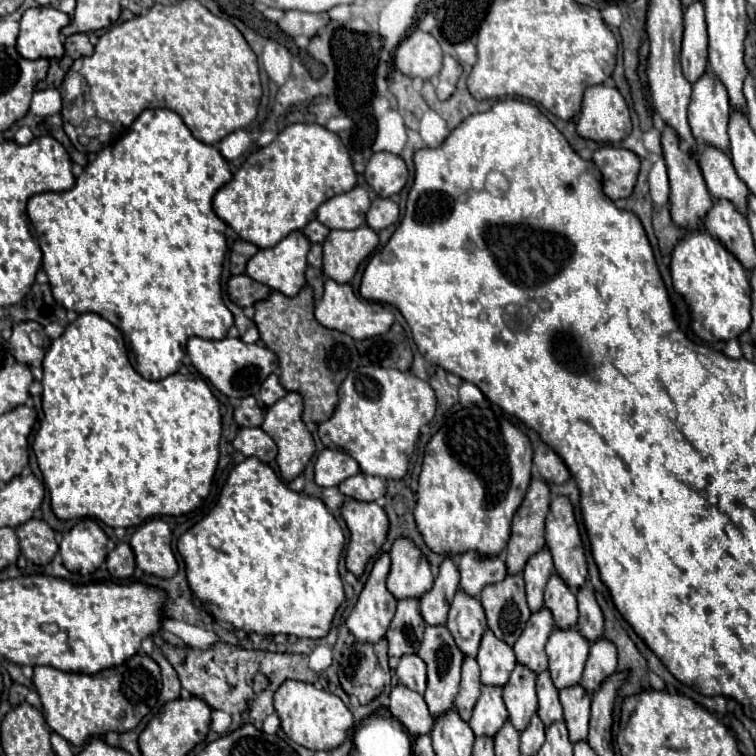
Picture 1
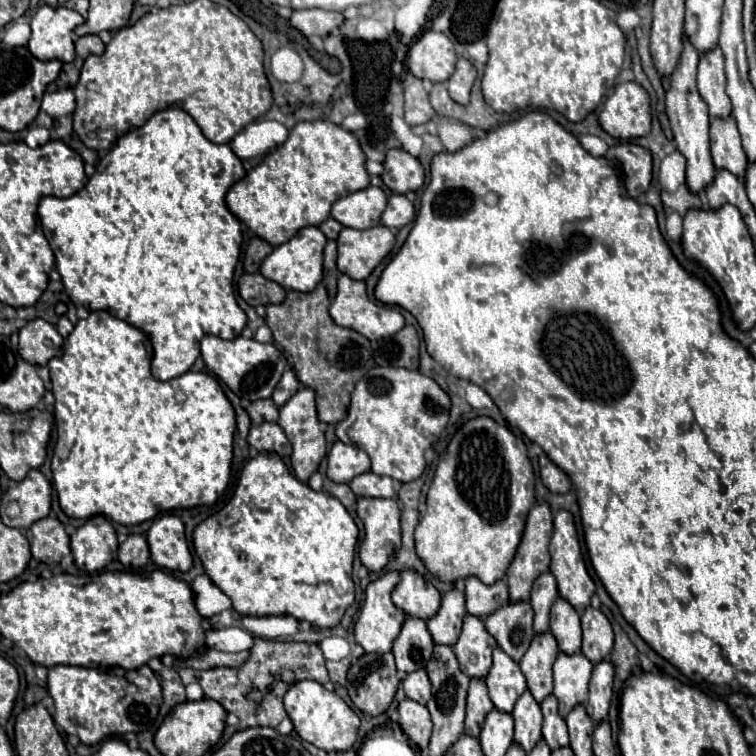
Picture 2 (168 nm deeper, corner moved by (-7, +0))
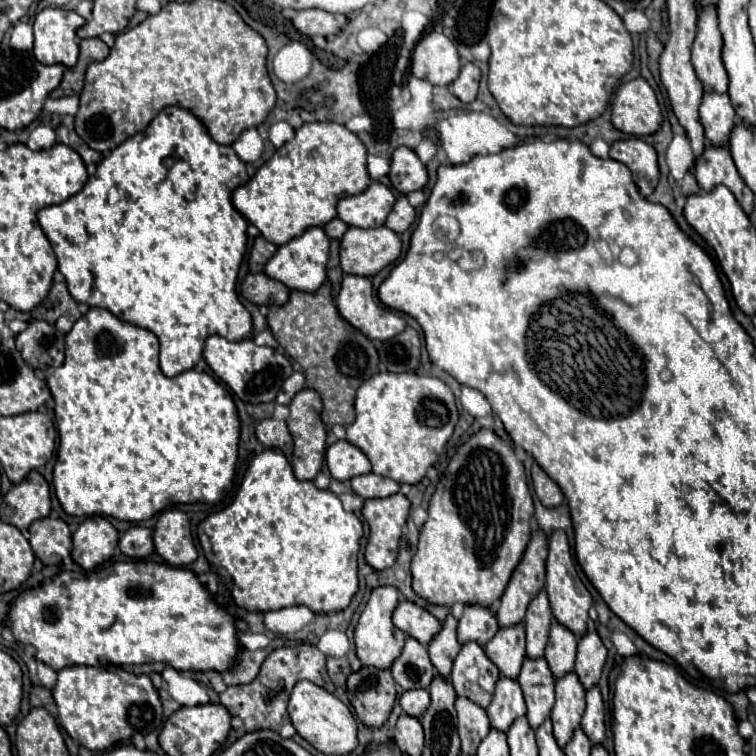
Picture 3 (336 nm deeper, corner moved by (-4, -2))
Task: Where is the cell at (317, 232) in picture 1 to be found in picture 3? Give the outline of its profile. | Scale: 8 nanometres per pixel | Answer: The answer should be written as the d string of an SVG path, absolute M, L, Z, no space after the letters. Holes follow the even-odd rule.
M338 217L324 225L324 231L326 231L326 235L328 235L330 239L342 239L342 235L346 233L346 229L348 229L348 225L346 225L342 219L338 219Z

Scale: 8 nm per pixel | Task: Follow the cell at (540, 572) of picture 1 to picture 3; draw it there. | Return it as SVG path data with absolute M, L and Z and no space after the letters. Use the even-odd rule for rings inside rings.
M542 591L530 605L524 619L526 629L526 657L542 657L546 643L548 643L548 631L552 625L552 611L546 593Z

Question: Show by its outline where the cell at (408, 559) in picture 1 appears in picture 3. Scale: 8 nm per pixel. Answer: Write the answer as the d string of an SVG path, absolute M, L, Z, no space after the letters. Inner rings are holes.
M402 601L394 615L392 615L392 623L404 631L408 637L414 637L416 641L420 641L424 647L428 647L428 643L434 639L434 635L438 635L438 631L442 629L440 621L430 615L426 609L410 603L410 601Z

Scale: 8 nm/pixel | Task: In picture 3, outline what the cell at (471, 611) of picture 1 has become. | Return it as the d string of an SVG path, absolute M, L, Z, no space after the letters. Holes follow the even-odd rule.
M470 641L460 649L458 657L454 659L450 679L458 697L468 697L472 703L486 709L492 701L500 671L486 657L484 649L478 643Z

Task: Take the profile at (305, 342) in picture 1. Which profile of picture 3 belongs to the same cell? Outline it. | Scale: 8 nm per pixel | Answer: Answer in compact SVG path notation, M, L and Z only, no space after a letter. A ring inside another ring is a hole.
M326 281L318 291L292 291L288 303L272 305L268 311L268 325L276 341L286 349L286 353L298 361L306 375L306 385L314 389L322 401L322 421L326 427L336 423L352 425L356 419L354 397L356 389L368 381L368 377L378 373L378 351L372 341L354 329L336 309L332 299L332 285Z

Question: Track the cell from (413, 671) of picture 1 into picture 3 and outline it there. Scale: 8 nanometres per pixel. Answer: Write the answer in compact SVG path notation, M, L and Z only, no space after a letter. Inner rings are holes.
M412 689L400 695L400 705L406 715L422 717L430 705L430 693L426 689Z

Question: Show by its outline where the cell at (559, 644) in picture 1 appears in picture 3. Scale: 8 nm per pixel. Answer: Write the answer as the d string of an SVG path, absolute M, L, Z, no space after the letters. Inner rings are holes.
M568 673L556 681L556 705L552 709L554 737L556 743L564 749L564 745L572 739L572 733L580 727L580 719L584 715L584 687L580 685L576 673Z

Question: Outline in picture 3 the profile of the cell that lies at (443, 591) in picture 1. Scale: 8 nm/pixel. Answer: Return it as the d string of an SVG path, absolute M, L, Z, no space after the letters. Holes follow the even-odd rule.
M452 615L446 617L440 633L428 645L428 653L430 653L430 661L436 673L444 679L450 679L452 661L460 653L460 643L456 639L456 619Z

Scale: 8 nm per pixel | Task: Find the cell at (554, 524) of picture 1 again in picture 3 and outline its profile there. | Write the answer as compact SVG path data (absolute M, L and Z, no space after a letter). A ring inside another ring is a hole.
M554 531L550 535L550 549L548 549L548 559L546 559L546 593L548 593L554 619L566 629L570 629L576 637L582 637L588 631L588 609L592 605L592 597L586 589L580 587L580 581L576 579L574 561L572 561L564 531Z

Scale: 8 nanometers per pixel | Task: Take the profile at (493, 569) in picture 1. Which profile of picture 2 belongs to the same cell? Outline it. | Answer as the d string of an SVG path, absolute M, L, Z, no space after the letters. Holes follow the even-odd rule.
M475 575L465 579L465 597L467 597L467 611L477 617L487 617L497 607L507 603L509 591L503 579L495 581L493 585L481 583Z

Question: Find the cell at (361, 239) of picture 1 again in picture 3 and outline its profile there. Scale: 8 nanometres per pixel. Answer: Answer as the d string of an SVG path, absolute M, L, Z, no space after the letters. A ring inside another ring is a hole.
M386 225L374 229L348 227L340 243L340 265L344 273L372 277L402 253L400 237Z

